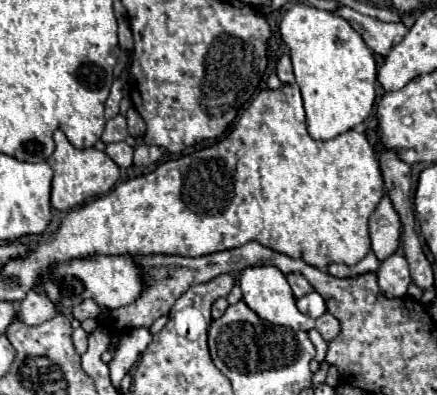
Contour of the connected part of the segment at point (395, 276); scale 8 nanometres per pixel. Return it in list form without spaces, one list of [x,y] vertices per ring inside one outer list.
[[[394,253],[380,263],[378,285],[386,297],[404,297],[410,283],[410,265],[402,253]]]

